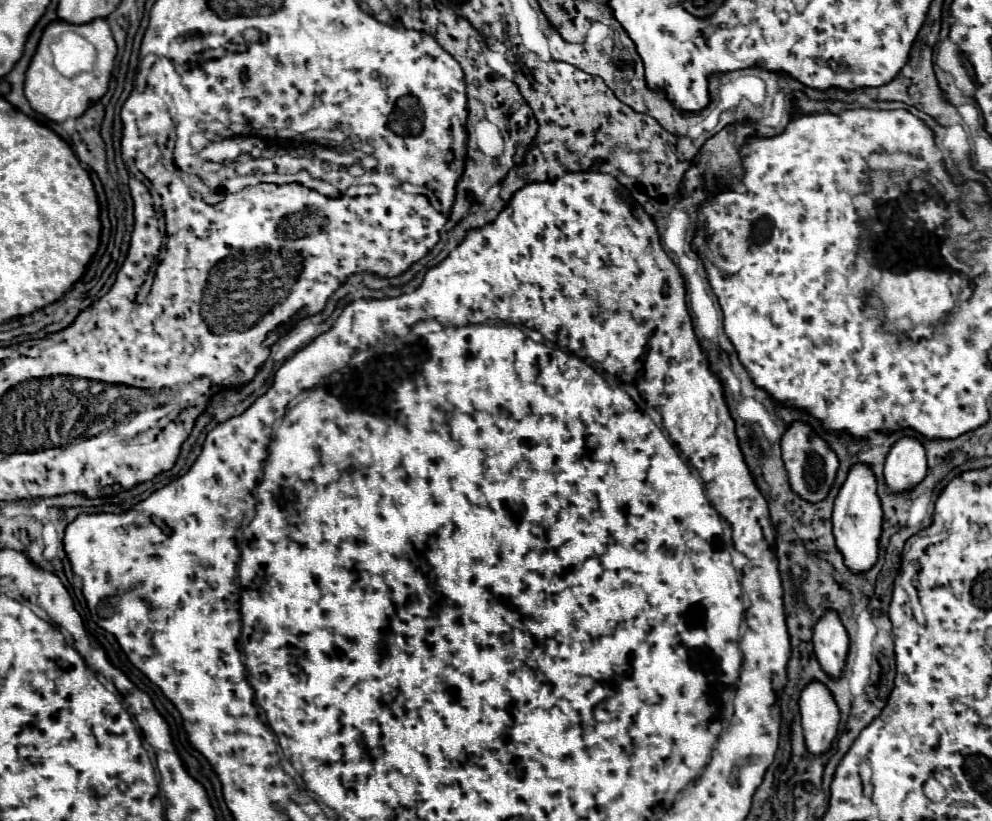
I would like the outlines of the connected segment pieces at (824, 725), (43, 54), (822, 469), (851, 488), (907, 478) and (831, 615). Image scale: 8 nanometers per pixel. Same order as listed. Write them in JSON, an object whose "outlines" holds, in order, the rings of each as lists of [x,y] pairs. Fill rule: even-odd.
{"outlines":[[[[812,680],[802,690],[798,704],[808,750],[812,754],[826,752],[836,738],[840,722],[840,712],[834,704],[834,696],[830,696],[830,690],[822,682]]],[[[104,18],[92,20],[90,24],[74,24],[74,32],[82,32],[82,36],[86,36],[86,40],[90,40],[90,44],[94,44],[94,48],[98,48],[98,64],[94,66],[94,70],[86,72],[86,76],[74,76],[74,80],[66,80],[64,76],[58,76],[58,72],[54,72],[52,60],[50,60],[50,44],[54,44],[54,36],[58,36],[58,32],[66,32],[66,28],[70,28],[70,24],[62,22],[62,20],[54,20],[44,28],[36,54],[32,56],[30,66],[26,70],[26,82],[24,82],[24,94],[30,102],[30,106],[38,114],[42,114],[48,120],[58,122],[58,124],[62,124],[66,118],[82,116],[90,104],[94,104],[96,100],[100,100],[106,94],[108,82],[110,82],[110,72],[114,68],[114,58],[116,58],[116,44],[110,34],[110,26]]],[[[800,420],[788,426],[780,444],[782,444],[782,460],[786,464],[792,490],[808,502],[820,502],[822,498],[826,498],[838,470],[838,458],[830,450],[830,446],[812,430],[810,424]]],[[[854,464],[854,468],[850,468],[836,496],[832,522],[834,522],[836,546],[844,556],[844,564],[852,572],[870,570],[878,558],[878,538],[882,532],[882,508],[880,508],[880,498],[876,494],[876,476],[870,464]]],[[[900,438],[886,456],[884,478],[890,492],[912,490],[926,476],[926,450],[918,438]]],[[[826,610],[822,614],[822,618],[814,626],[812,642],[814,654],[824,672],[832,678],[838,678],[848,654],[848,632],[836,612]]]]}

